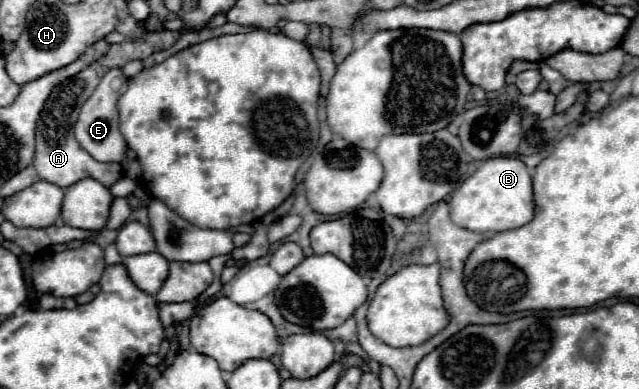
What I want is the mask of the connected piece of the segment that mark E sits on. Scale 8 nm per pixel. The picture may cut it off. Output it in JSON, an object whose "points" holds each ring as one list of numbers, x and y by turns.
{"points":[[111,68,99,82,99,86,95,88,95,92,89,96,89,100,81,106,77,124,75,124,75,138,81,144,81,148,85,148,95,160,99,162,121,162,123,168,127,170,127,176,137,180,141,176,141,168,137,164,137,160,129,162,125,158,125,150,127,150,127,142,123,140,121,132,119,132,119,114,117,114,117,98,125,92,127,88,127,78,123,76,123,72,119,68]]}

